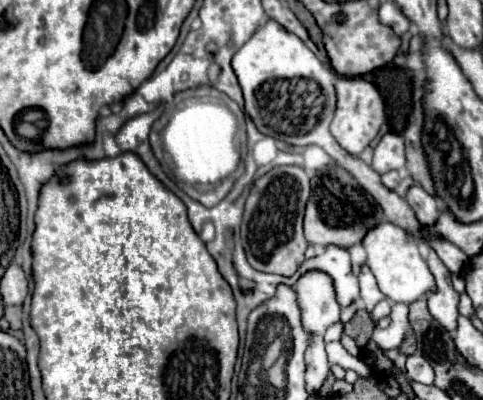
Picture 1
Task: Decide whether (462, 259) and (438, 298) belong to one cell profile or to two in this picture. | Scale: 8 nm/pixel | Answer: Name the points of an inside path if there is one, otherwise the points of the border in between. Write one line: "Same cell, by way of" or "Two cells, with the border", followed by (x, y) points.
Two cells, with the border (426, 248), (433, 248), (436, 251), (436, 254), (438, 254), (438, 256), (440, 257), (440, 260), (444, 262), (446, 268), (451, 273)

